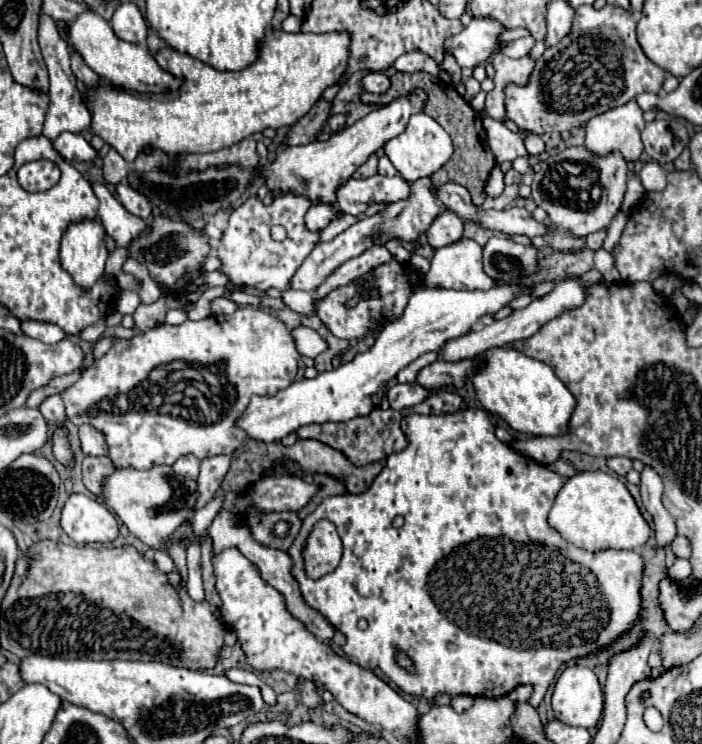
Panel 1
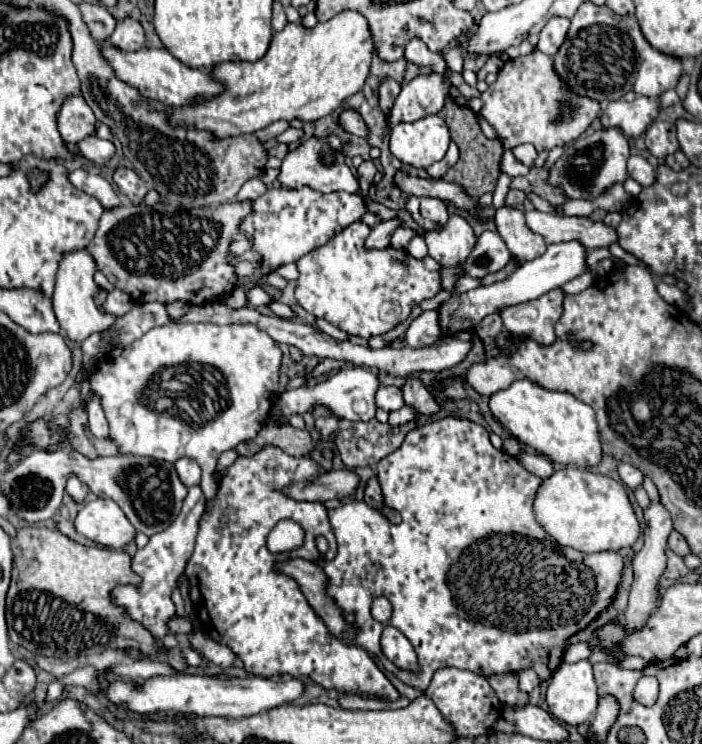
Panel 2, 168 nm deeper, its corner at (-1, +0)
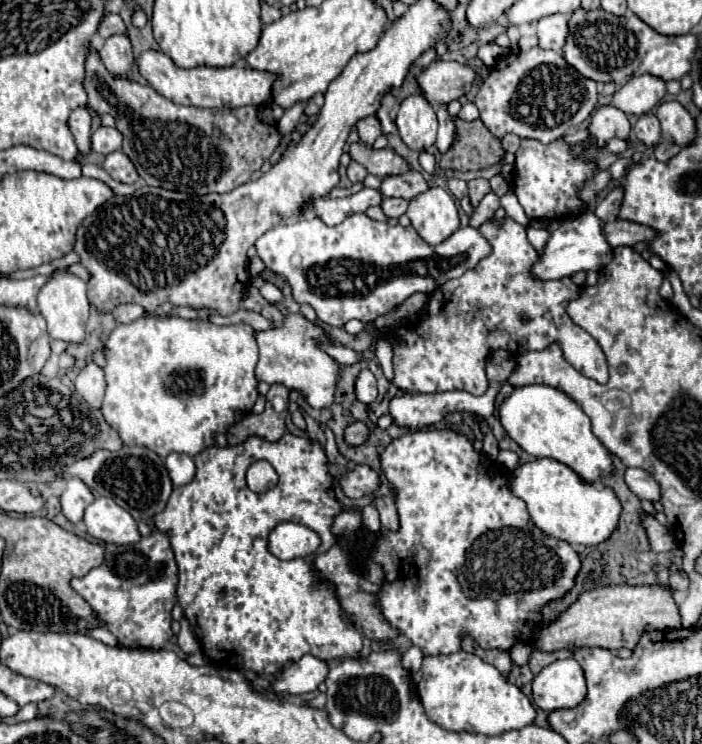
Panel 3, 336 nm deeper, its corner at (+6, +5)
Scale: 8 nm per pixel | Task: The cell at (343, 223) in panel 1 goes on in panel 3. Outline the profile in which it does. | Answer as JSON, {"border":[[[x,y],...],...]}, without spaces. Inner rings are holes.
{"border":[[[353,161],[349,163],[349,167],[347,167],[347,177],[349,177],[351,183],[359,183],[359,181],[363,181],[365,175],[367,175],[365,167],[361,167],[359,163],[353,163]]]}

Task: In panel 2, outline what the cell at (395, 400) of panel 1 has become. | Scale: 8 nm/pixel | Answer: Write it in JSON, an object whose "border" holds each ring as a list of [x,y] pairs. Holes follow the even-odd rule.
{"border":[[[380,386],[378,394],[376,394],[376,406],[386,410],[386,412],[400,410],[404,406],[402,390],[396,388],[396,386]]]}

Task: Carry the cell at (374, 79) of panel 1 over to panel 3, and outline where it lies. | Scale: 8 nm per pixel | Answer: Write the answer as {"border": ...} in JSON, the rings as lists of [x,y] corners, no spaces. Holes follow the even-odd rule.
{"border":[[[391,93],[385,95],[385,99],[383,99],[383,103],[381,103],[379,111],[377,111],[377,117],[379,117],[381,125],[383,125],[385,135],[393,135],[393,133],[397,133],[397,127],[395,127],[397,107],[399,107],[399,103],[395,101],[395,97],[393,97]]]}

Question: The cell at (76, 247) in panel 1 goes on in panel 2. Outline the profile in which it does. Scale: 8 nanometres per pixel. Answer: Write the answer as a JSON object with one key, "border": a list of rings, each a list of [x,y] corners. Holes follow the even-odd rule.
{"border":[[[86,248],[68,252],[60,260],[52,306],[54,306],[56,318],[60,322],[60,328],[66,332],[66,338],[70,338],[70,340],[86,340],[92,332],[102,332],[116,322],[116,316],[100,314],[94,306],[94,294],[98,290],[98,284],[94,282],[96,270],[98,270],[96,260],[92,258],[92,254]]]}

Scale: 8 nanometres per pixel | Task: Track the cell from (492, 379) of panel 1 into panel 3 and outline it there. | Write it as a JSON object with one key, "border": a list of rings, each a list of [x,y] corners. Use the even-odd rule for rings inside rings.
{"border":[[[549,385],[515,387],[499,409],[505,431],[533,457],[551,457],[571,467],[585,483],[595,483],[605,473],[613,473],[613,459],[605,445],[593,435],[591,419],[563,391]]]}

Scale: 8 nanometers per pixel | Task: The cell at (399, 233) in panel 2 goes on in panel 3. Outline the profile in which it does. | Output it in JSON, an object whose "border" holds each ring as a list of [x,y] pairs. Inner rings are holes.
{"border":[[[429,187],[425,193],[413,197],[413,201],[409,203],[409,209],[407,209],[407,217],[411,219],[411,225],[417,229],[417,233],[427,243],[433,243],[433,245],[445,241],[459,227],[457,205],[455,205],[453,197],[445,189],[441,189],[441,187]]]}

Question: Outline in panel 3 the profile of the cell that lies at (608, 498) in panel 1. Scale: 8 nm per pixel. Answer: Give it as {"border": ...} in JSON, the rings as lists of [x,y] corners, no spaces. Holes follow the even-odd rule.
{"border":[[[535,459],[511,471],[511,493],[527,503],[531,521],[547,535],[563,539],[569,545],[595,547],[603,543],[617,527],[621,503],[609,487],[585,483],[573,469],[555,459]]]}

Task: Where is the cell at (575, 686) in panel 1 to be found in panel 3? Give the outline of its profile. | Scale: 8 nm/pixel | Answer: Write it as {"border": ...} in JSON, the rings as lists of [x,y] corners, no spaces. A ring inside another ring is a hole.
{"border":[[[573,657],[557,659],[533,677],[533,703],[547,713],[577,707],[585,695],[585,675]]]}

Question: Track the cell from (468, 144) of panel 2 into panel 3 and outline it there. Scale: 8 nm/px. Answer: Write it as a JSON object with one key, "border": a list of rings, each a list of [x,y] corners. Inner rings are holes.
{"border":[[[455,119],[459,141],[451,145],[451,151],[443,153],[439,165],[443,169],[457,171],[477,171],[497,165],[505,155],[501,141],[491,135],[491,131],[477,119],[473,123]]]}

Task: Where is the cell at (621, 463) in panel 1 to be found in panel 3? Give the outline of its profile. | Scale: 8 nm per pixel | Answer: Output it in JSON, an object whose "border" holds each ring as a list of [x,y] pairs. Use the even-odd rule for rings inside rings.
{"border":[[[629,467],[625,473],[625,481],[629,485],[629,489],[639,495],[639,499],[647,499],[651,503],[661,499],[661,487],[659,483],[645,471],[639,467]]]}

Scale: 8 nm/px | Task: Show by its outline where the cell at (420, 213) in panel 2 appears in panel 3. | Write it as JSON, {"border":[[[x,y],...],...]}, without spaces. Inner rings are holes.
{"border":[[[409,169],[401,175],[387,175],[381,179],[381,193],[385,197],[403,197],[413,199],[413,195],[419,195],[421,191],[427,191],[429,185],[423,179],[423,175],[415,169]]]}

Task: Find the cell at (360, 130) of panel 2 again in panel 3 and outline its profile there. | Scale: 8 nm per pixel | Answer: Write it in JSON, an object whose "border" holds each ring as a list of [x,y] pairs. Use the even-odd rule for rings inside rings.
{"border":[[[375,115],[361,119],[361,121],[357,123],[357,131],[359,131],[359,137],[361,137],[361,141],[363,141],[365,145],[373,145],[373,141],[375,141],[379,135],[383,135],[381,123],[379,123],[379,119],[377,119]]]}

